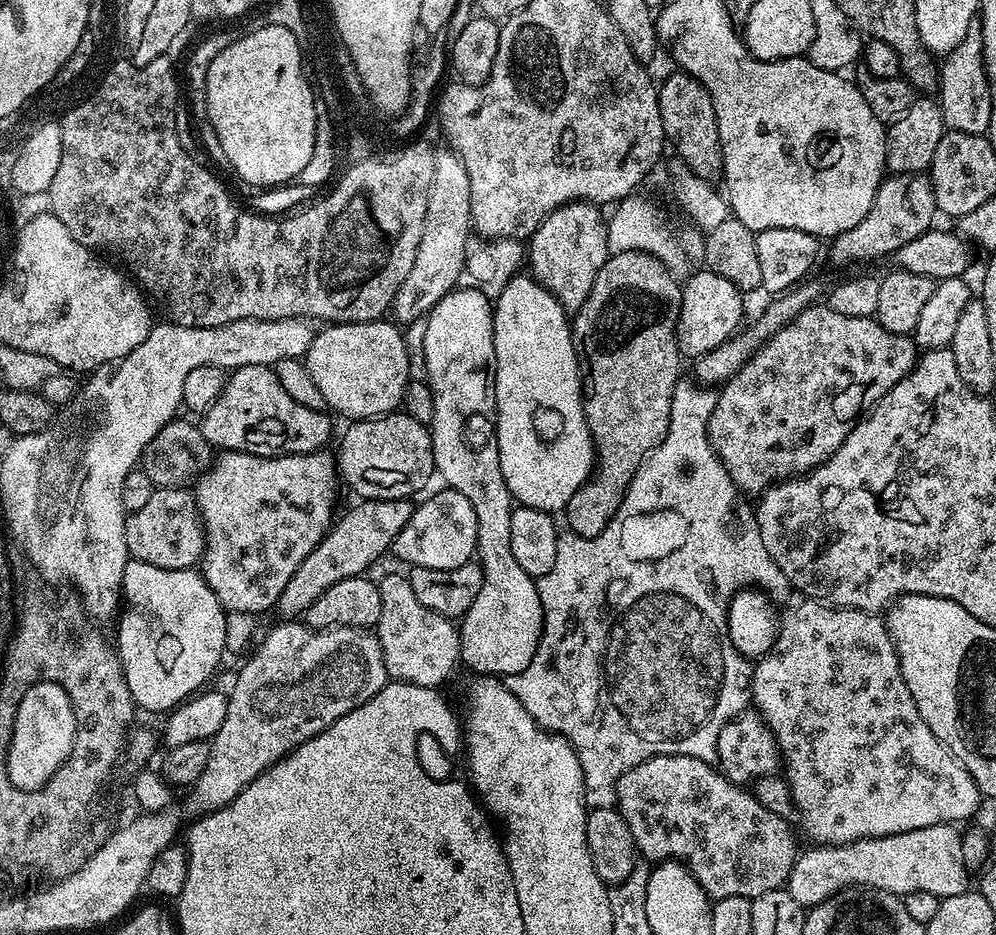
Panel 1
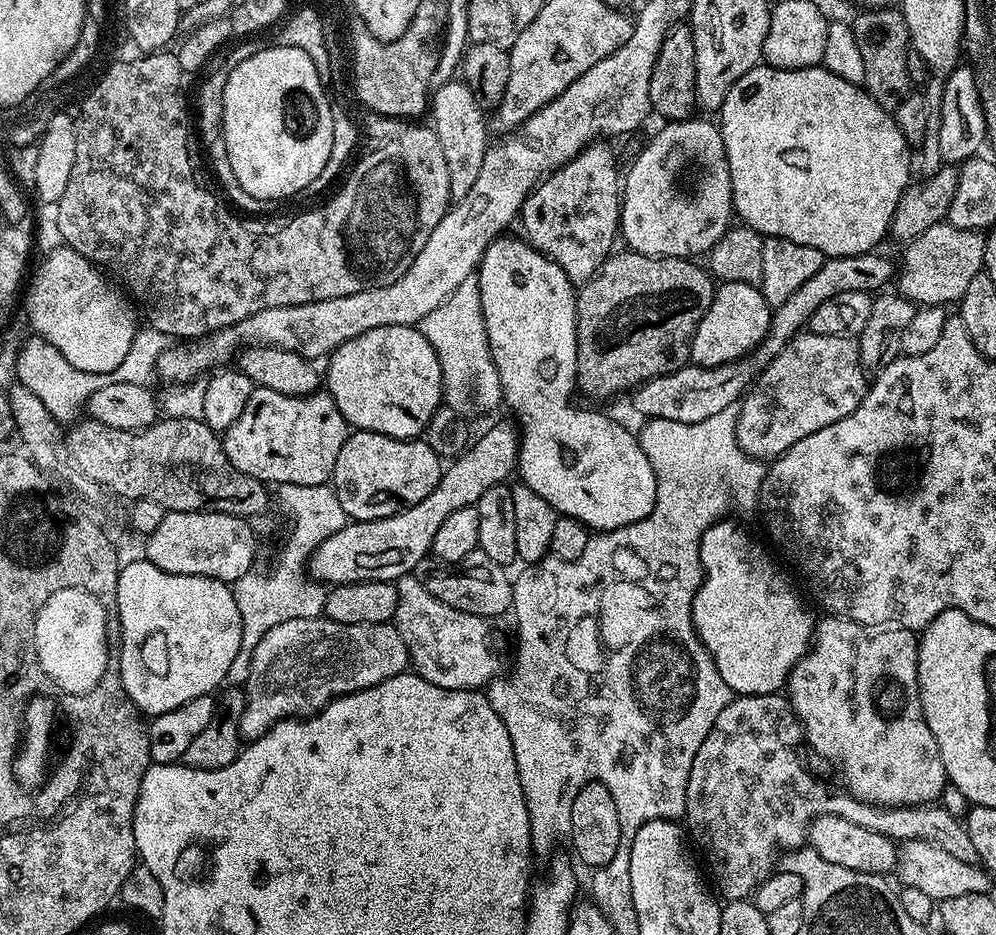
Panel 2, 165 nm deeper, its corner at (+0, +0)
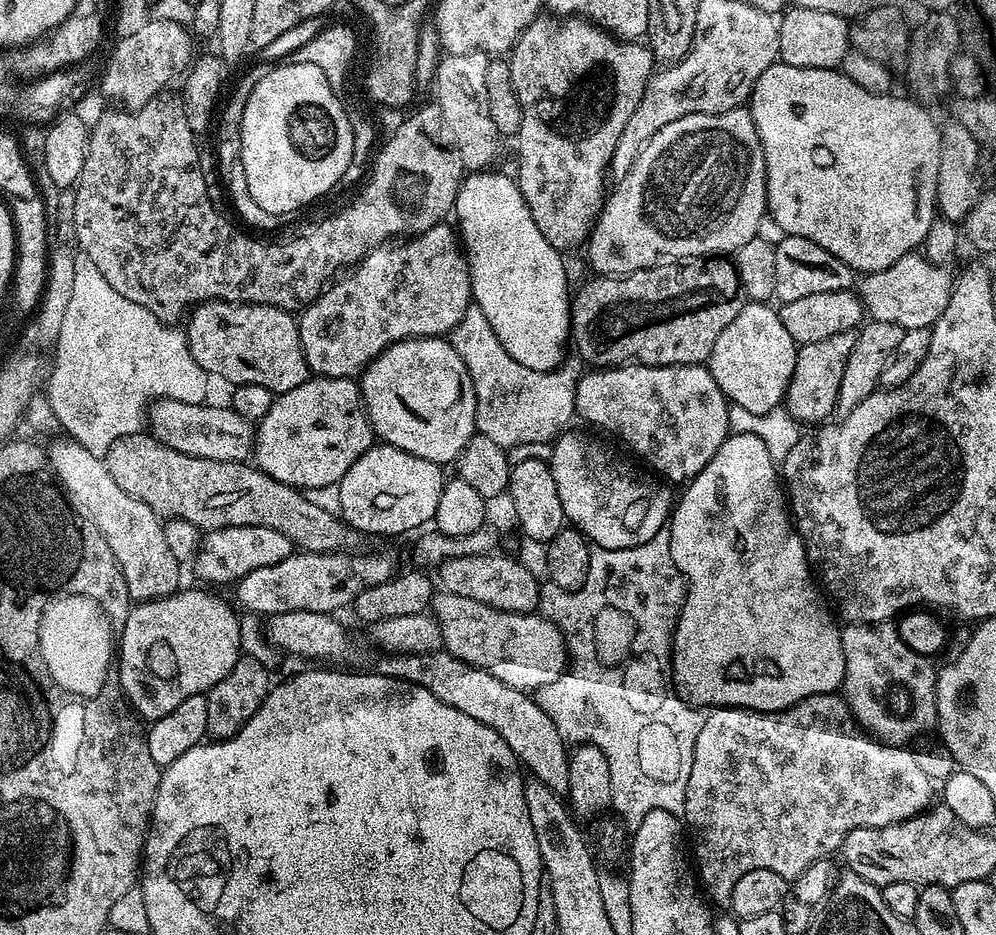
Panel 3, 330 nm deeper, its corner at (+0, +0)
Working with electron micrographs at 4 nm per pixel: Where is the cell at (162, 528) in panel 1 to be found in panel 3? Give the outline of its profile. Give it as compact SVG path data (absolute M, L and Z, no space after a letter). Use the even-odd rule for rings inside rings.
M226 526L213 528L203 533L199 551L194 557L196 572L212 584L235 585L237 581L264 566L274 566L294 552L294 545L286 534L270 530L266 526Z

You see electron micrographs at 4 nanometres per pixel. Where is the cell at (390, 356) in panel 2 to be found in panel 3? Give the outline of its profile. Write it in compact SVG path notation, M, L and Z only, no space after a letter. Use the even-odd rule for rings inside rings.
M415 336L412 340L403 340L397 344L392 344L386 350L382 350L370 361L364 371L358 377L360 388L360 399L364 406L364 413L368 416L368 422L372 425L372 431L385 444L392 444L396 448L406 450L418 458L426 458L430 462L441 466L448 466L455 461L457 454L464 448L466 442L472 436L477 435L476 431L476 395L471 386L466 386L466 373L462 358L458 358L458 350L454 350L451 339L438 336Z

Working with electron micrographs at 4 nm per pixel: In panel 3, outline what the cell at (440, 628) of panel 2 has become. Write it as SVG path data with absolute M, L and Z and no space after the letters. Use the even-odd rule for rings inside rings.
M440 590L433 595L430 615L440 627L443 651L486 670L486 674L494 674L506 686L535 690L554 682L566 670L569 659L564 635L539 614L503 612L474 602L474 598L458 598L458 594Z

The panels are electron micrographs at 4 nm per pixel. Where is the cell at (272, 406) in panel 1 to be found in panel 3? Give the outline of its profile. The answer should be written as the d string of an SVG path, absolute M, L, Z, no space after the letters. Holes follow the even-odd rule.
M313 375L302 386L294 386L294 390L279 393L273 399L270 410L254 428L254 464L264 475L278 482L288 484L292 488L305 489L312 487L339 484L340 480L367 448L374 443L372 425L364 413L360 399L360 388L355 379L343 376Z

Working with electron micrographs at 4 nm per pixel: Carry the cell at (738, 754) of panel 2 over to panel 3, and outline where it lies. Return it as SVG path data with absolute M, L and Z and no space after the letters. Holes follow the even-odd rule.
M827 692L821 696L806 698L794 706L783 708L780 712L755 712L749 708L711 709L704 717L704 725L694 746L694 766L690 766L690 782L686 782L686 802L682 820L690 833L691 843L692 840L696 843L694 860L698 865L698 880L707 899L713 905L716 903L728 906L732 903L734 885L738 883L738 878L742 878L742 874L750 874L750 870L774 870L774 874L782 874L784 880L797 880L807 868L814 866L814 862L827 860L833 854L839 853L844 846L844 836L854 830L894 826L929 811L934 804L932 788L934 782L926 778L926 773L918 766L916 752L911 747L885 744L858 730L856 721L852 719L852 712L848 709L848 703L839 695Z

